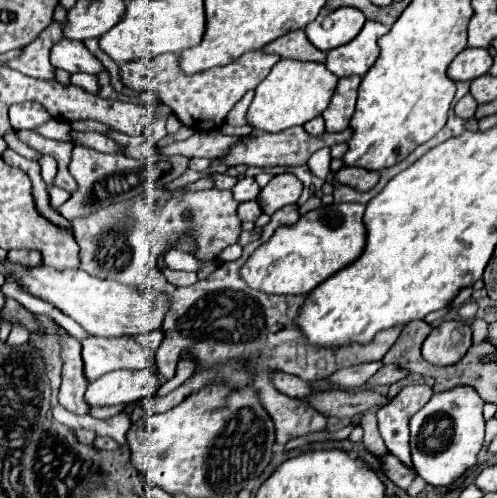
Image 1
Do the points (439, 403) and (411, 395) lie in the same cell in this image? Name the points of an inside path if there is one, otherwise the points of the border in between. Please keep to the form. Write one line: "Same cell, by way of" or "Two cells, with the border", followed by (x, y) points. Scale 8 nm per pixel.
Two cells, with the border (413, 468), (409, 445), (409, 421), (418, 410), (421, 410), (430, 401), (430, 398), (435, 393)

